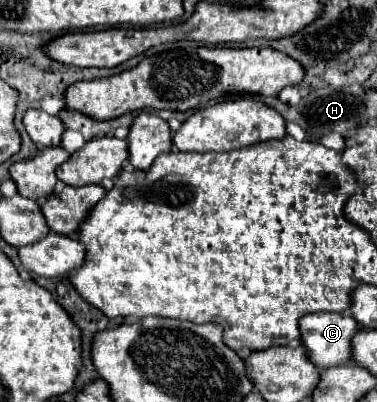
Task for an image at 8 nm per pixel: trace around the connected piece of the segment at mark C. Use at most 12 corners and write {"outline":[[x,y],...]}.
{"outline":[[311,313],[301,341],[321,369],[351,363],[359,323]]}

